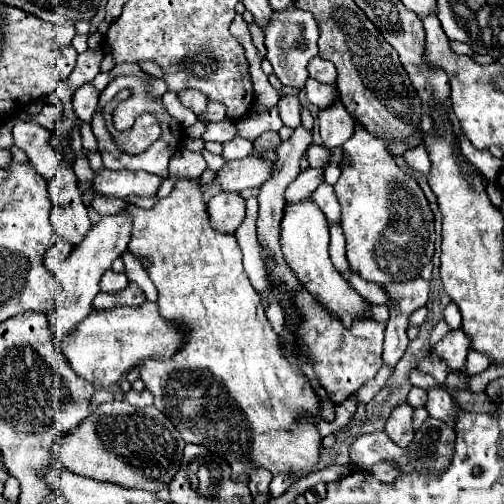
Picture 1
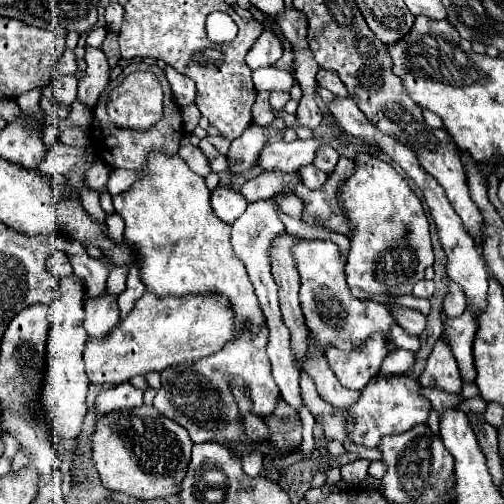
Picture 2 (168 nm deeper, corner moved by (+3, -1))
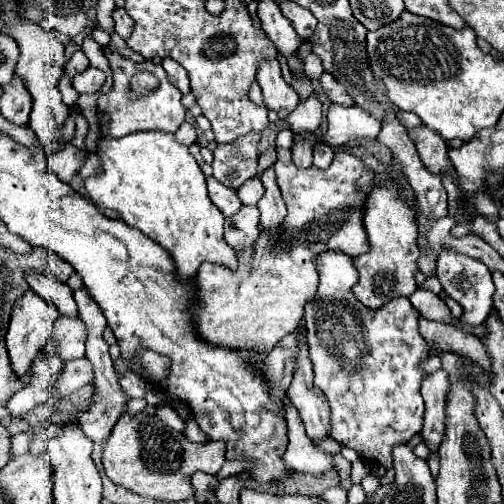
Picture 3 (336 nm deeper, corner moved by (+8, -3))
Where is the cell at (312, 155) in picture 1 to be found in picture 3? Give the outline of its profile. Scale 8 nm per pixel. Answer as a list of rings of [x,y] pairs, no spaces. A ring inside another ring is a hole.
[[[316,146],[314,150],[314,166],[326,170],[334,158],[334,150],[330,146]]]

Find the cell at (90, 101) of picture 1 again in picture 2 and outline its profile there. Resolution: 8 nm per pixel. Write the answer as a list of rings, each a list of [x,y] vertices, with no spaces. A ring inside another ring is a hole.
[[[87,48],[87,54],[85,54],[85,62],[87,62],[87,68],[79,80],[79,94],[77,98],[87,106],[87,108],[93,108],[101,96],[101,92],[107,88],[109,84],[109,62],[107,62],[107,56],[99,50],[99,48]]]

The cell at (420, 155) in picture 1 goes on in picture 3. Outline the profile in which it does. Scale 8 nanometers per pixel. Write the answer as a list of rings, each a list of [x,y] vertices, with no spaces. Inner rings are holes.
[[[444,248],[440,250],[440,258],[438,258],[438,270],[436,270],[436,276],[444,288],[444,292],[456,300],[464,314],[458,318],[460,324],[468,324],[472,328],[476,326],[482,326],[490,314],[490,308],[492,308],[492,294],[494,294],[494,282],[492,282],[492,274],[490,270],[480,262],[480,260],[474,260],[470,256],[464,256],[464,254],[458,254],[456,250],[450,250],[450,248]]]

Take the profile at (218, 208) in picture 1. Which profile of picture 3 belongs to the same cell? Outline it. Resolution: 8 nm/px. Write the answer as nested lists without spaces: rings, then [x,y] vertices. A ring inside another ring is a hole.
[[[208,178],[206,184],[208,184],[208,196],[210,196],[212,204],[214,204],[224,216],[232,216],[232,214],[236,214],[236,212],[240,210],[242,202],[240,202],[238,194],[236,194],[232,188],[220,184],[216,178]]]

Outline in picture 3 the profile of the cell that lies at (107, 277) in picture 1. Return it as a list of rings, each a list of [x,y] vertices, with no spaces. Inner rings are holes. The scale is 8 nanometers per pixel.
[[[68,142],[66,148],[56,152],[56,154],[52,154],[48,162],[50,162],[50,168],[56,172],[56,176],[62,182],[70,184],[72,178],[76,176],[76,172],[84,166],[86,152],[82,148],[78,148],[78,146],[74,146],[72,142]]]

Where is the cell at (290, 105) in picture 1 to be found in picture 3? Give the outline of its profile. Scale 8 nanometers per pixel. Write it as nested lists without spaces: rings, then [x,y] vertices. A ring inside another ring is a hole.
[[[262,132],[246,134],[230,144],[218,144],[214,150],[214,178],[224,186],[238,190],[246,180],[256,176]]]

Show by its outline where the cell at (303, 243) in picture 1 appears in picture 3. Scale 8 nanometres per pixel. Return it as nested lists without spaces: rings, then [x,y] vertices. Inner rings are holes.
[[[340,250],[322,252],[316,258],[316,270],[320,274],[320,284],[316,296],[306,304],[304,324],[310,346],[310,360],[314,366],[314,384],[324,392],[324,396],[330,402],[328,436],[342,446],[354,448],[364,460],[372,460],[390,468],[392,446],[404,444],[414,434],[418,434],[424,418],[424,400],[420,396],[420,382],[424,378],[424,372],[418,366],[428,356],[430,346],[418,332],[420,314],[416,312],[408,298],[392,298],[378,310],[366,308],[364,304],[356,302],[356,298],[352,298],[350,288],[356,284],[358,272],[354,268],[352,258]]]

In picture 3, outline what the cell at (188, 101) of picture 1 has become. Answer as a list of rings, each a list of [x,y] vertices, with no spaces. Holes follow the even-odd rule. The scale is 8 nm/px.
[[[172,58],[162,60],[162,66],[164,66],[164,70],[168,72],[168,80],[170,80],[182,94],[188,94],[188,92],[190,92],[190,82],[188,82],[186,70],[184,70],[178,62],[174,62]]]

